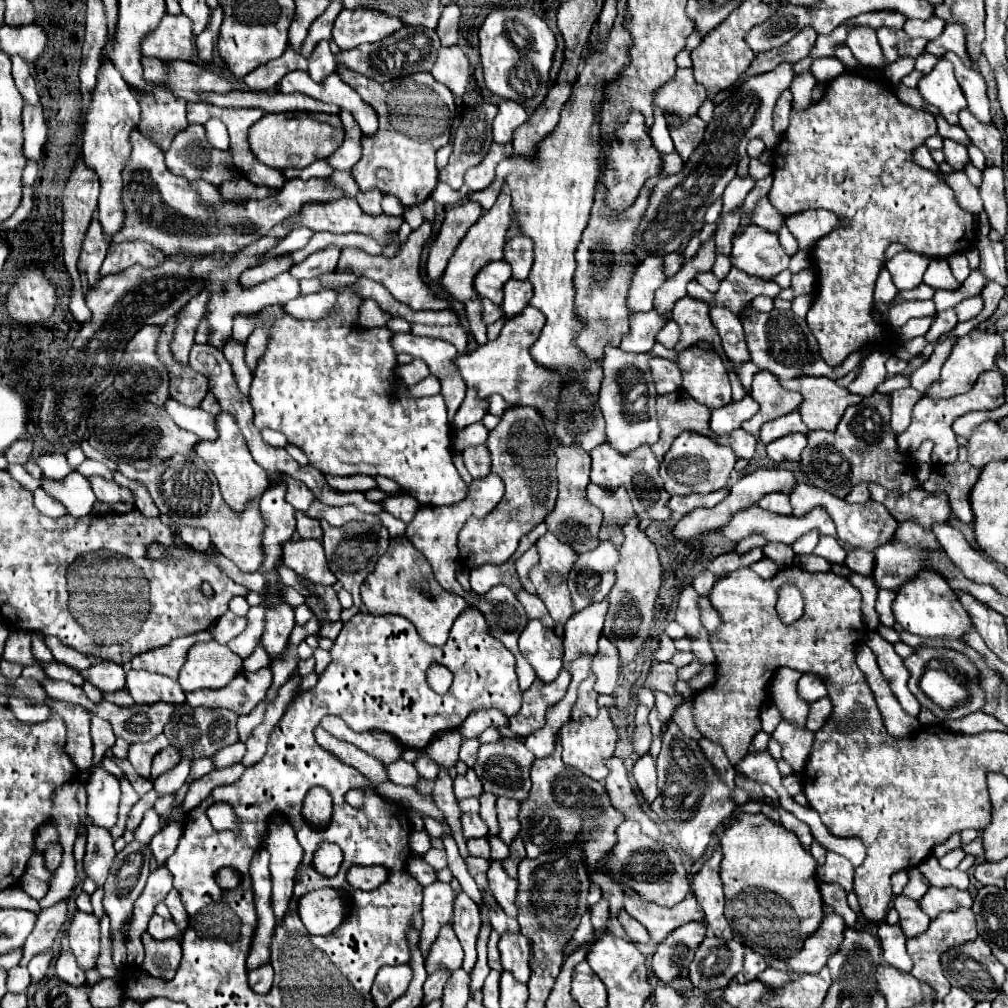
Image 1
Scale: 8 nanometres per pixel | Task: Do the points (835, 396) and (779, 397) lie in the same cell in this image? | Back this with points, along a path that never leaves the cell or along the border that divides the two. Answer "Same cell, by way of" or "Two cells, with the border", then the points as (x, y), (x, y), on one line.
Two cells, with the border (779, 380), (780, 385), (783, 385), (786, 389), (802, 394), (803, 403), (800, 405), (799, 410)

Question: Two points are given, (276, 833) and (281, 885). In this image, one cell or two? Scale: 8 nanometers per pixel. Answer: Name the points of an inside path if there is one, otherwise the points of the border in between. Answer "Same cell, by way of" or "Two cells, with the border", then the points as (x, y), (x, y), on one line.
Same cell, by way of (292, 865)

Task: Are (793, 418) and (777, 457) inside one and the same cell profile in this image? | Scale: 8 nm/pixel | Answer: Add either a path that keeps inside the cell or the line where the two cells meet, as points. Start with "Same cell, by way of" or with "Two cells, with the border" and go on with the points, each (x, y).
Two cells, with the border (765, 444), (772, 443), (772, 441), (777, 441), (782, 437), (790, 436), (794, 433), (803, 433), (807, 436)

